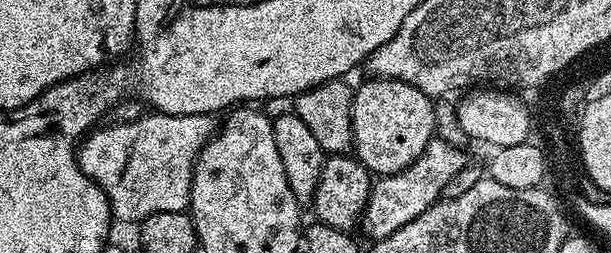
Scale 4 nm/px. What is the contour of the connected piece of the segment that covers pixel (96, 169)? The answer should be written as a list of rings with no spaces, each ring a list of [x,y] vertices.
[[[148,114],[152,115],[132,119],[129,123],[116,123],[113,127],[101,126],[93,130],[78,147],[78,162],[82,173],[86,173],[86,177],[93,179],[106,193],[113,220],[120,222],[121,219],[132,225],[139,224],[141,219],[154,213],[189,210],[188,195],[192,191],[192,172],[196,159],[218,130],[217,120],[211,115]]]

